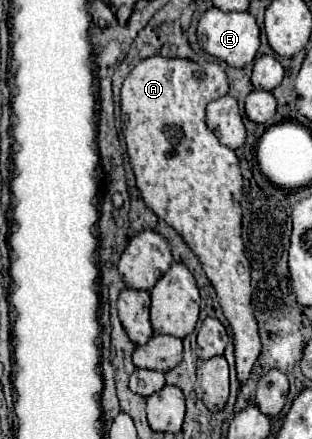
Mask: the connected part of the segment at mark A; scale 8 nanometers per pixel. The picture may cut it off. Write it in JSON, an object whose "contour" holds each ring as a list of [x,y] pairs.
{"contour":[[[155,55],[155,57],[147,57],[145,61],[139,61],[133,71],[125,77],[123,81],[123,87],[121,87],[121,115],[123,115],[123,133],[125,133],[125,143],[127,143],[127,153],[129,153],[129,161],[131,161],[131,167],[133,167],[133,173],[135,173],[135,179],[137,179],[137,187],[141,191],[141,197],[145,201],[145,205],[157,215],[161,217],[163,221],[167,221],[181,237],[183,241],[187,243],[187,247],[197,255],[197,259],[201,261],[203,265],[203,271],[205,275],[209,277],[209,281],[213,283],[215,291],[217,291],[217,299],[219,299],[219,305],[233,329],[233,343],[235,343],[235,365],[237,365],[237,377],[241,383],[245,383],[249,379],[249,373],[257,361],[261,353],[261,341],[259,337],[259,331],[257,331],[257,321],[255,321],[255,315],[253,315],[253,307],[251,307],[251,267],[247,257],[245,257],[245,248],[243,241],[241,241],[241,205],[239,205],[239,199],[241,199],[241,189],[243,189],[243,177],[241,177],[241,169],[239,169],[239,159],[237,155],[219,143],[219,139],[207,129],[205,125],[205,105],[213,99],[219,99],[223,95],[227,95],[227,89],[229,89],[229,83],[227,83],[227,75],[223,71],[223,67],[217,63],[217,61],[211,61],[211,63],[195,63],[195,61],[189,61],[189,59],[169,59],[169,57],[161,57],[161,55]]]}

